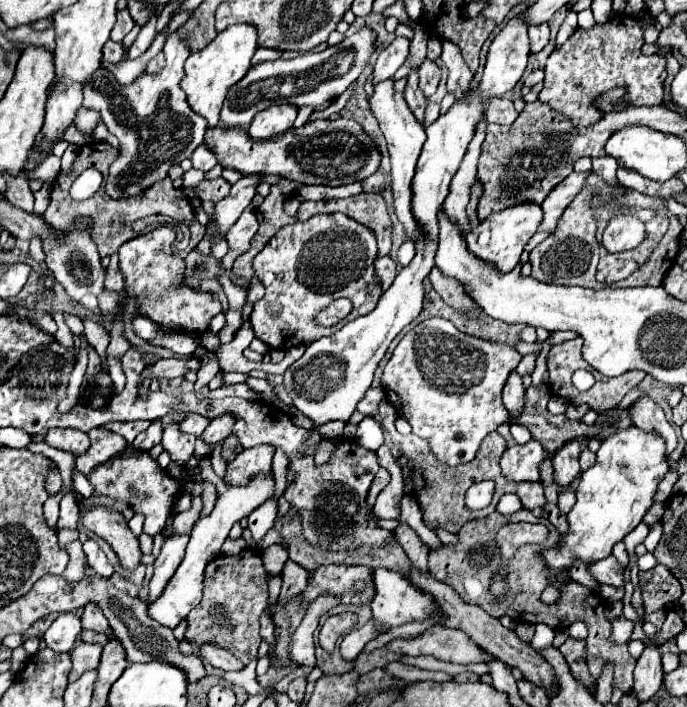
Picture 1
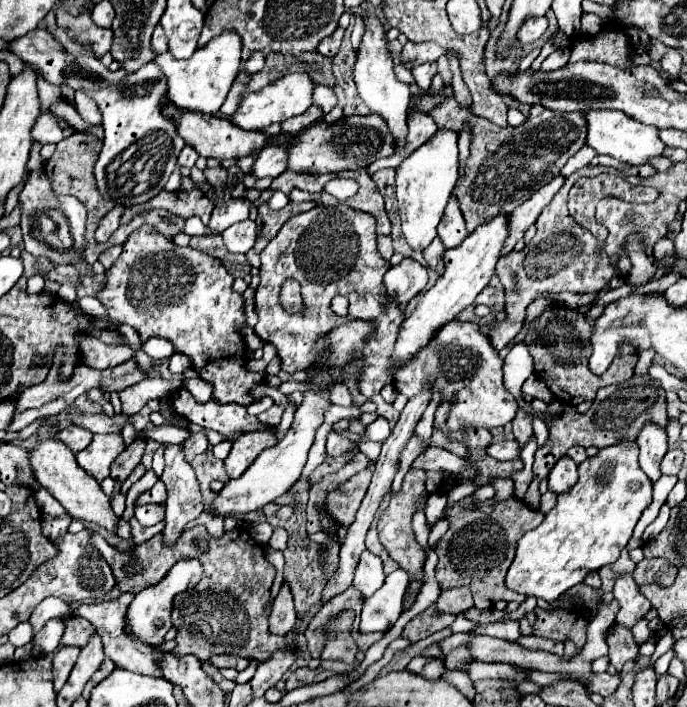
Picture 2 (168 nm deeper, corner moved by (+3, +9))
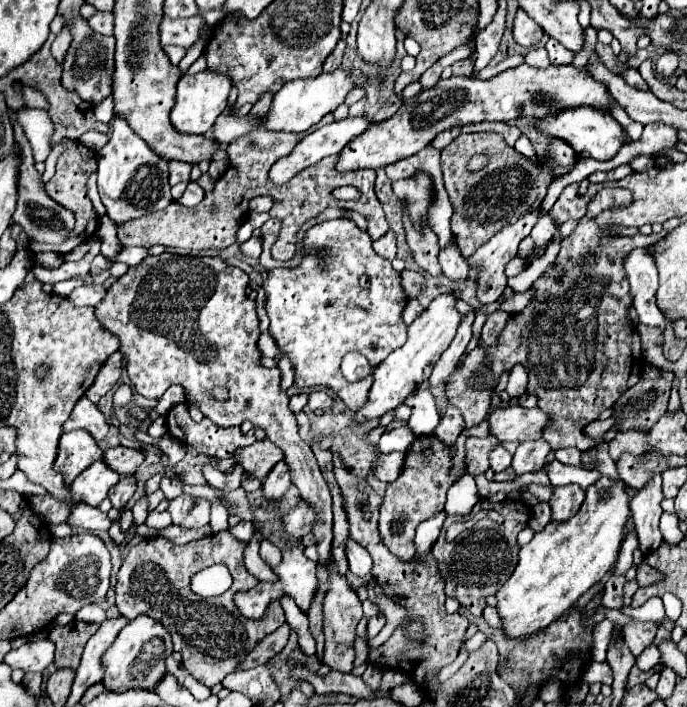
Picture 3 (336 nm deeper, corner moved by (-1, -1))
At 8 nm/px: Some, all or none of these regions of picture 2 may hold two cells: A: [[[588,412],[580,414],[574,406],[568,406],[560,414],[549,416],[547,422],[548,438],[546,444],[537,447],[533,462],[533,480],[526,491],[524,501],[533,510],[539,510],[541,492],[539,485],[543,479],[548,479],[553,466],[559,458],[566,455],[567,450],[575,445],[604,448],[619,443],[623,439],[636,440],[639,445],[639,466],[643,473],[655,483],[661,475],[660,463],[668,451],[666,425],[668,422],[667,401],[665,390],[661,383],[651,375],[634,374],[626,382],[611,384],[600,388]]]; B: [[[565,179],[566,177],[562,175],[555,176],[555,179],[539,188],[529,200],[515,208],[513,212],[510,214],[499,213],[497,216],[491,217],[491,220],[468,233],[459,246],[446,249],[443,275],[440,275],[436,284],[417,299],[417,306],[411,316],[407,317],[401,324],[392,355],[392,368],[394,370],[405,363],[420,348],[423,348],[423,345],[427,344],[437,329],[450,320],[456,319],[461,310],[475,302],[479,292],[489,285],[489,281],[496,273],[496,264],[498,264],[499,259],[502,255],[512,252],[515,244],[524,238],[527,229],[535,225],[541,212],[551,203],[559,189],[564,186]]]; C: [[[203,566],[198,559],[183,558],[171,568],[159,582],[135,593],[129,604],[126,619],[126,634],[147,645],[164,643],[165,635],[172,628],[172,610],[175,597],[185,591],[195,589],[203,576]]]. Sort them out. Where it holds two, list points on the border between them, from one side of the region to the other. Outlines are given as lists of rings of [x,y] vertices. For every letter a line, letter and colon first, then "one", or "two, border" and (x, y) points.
A: two, border (665, 427), (648, 420), (640, 428), (636, 439)
B: two, border (509, 214), (509, 234), (502, 248), (502, 254)
C: one

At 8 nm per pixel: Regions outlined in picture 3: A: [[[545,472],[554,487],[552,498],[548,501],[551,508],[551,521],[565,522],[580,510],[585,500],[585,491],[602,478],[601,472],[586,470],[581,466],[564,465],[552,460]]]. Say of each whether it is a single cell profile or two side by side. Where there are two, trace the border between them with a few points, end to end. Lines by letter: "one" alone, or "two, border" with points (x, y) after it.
A: two, border (554, 487), (556, 485), (576, 483), (584, 491)

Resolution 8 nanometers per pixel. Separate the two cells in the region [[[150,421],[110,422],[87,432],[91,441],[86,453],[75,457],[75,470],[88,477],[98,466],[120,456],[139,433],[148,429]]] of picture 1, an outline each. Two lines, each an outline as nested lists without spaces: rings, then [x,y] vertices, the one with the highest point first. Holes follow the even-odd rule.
[[[138,420],[129,422],[110,422],[109,424],[101,425],[101,428],[106,431],[112,431],[117,433],[118,436],[124,437],[126,442],[131,444],[135,441],[135,438],[139,433],[142,433],[148,429],[150,421]]]
[[[101,426],[87,432],[91,441],[86,453],[75,457],[75,470],[88,477],[98,466],[105,465],[120,456],[129,443],[117,433],[106,431]]]

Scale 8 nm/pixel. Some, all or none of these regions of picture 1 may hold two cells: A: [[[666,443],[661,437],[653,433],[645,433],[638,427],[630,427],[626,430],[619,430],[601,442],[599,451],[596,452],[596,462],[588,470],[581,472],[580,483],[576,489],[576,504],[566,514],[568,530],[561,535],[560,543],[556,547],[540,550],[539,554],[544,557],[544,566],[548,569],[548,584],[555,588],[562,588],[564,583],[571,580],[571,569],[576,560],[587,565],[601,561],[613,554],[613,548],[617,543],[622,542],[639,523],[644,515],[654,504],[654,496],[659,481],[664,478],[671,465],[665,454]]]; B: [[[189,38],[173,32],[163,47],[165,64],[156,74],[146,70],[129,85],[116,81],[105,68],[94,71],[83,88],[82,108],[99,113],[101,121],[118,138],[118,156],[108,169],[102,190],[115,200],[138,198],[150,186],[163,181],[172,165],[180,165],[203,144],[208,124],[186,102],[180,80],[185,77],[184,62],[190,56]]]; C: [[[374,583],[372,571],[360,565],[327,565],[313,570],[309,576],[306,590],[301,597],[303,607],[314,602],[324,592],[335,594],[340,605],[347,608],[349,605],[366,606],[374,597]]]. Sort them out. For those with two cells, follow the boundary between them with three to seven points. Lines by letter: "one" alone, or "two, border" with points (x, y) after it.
A: one
B: one
C: one

